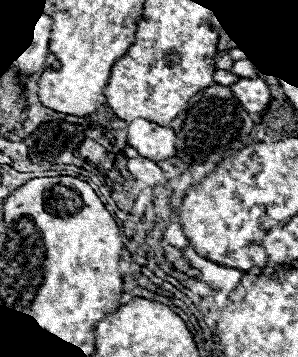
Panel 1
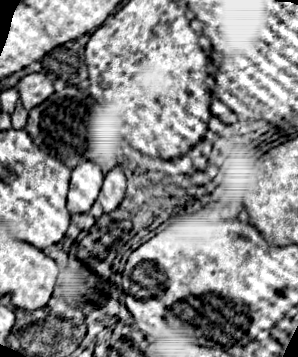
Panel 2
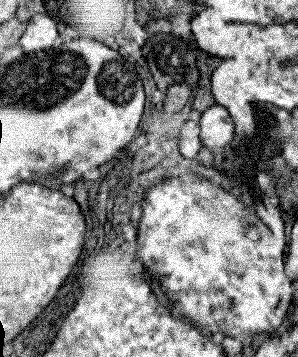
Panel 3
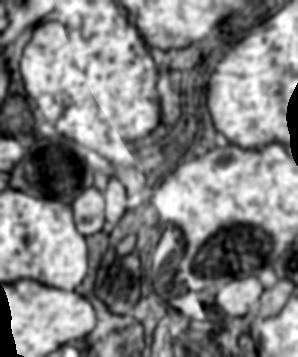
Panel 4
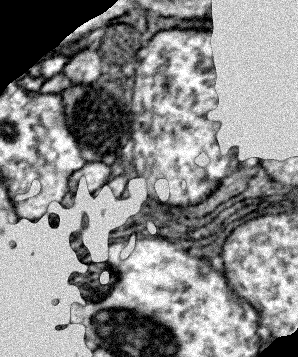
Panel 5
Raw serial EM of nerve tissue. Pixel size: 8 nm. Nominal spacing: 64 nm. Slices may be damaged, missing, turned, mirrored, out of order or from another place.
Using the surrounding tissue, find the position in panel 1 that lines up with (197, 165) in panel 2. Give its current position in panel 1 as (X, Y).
(176, 252)

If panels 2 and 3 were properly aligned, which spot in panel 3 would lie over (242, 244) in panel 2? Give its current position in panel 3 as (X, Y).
(48, 167)

